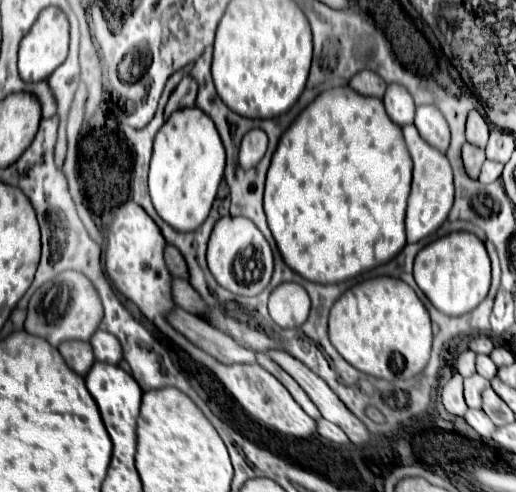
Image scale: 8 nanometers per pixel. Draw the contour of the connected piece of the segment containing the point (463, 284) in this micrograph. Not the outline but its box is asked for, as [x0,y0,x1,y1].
[414,232,490,316]

